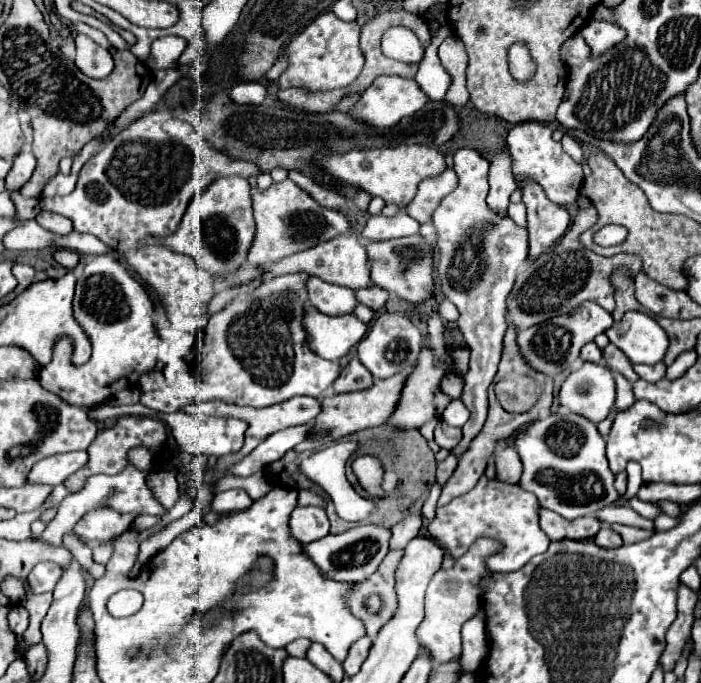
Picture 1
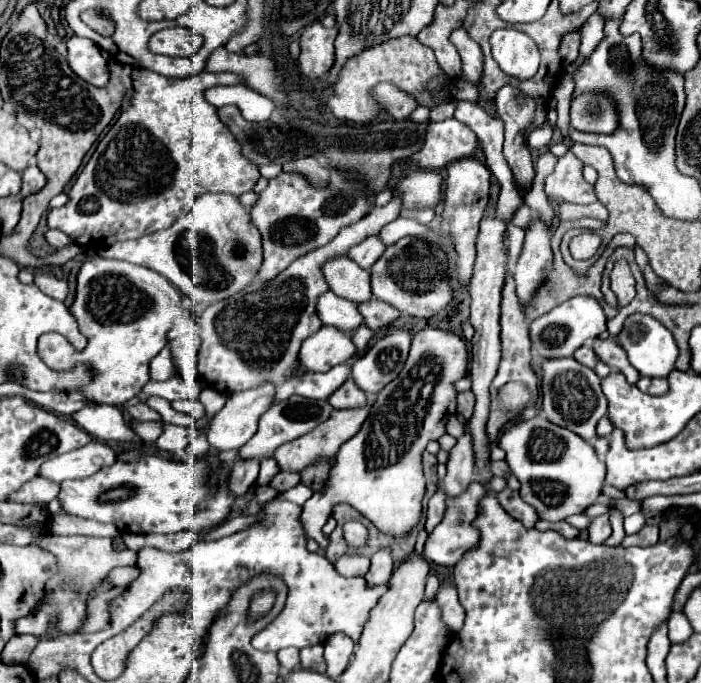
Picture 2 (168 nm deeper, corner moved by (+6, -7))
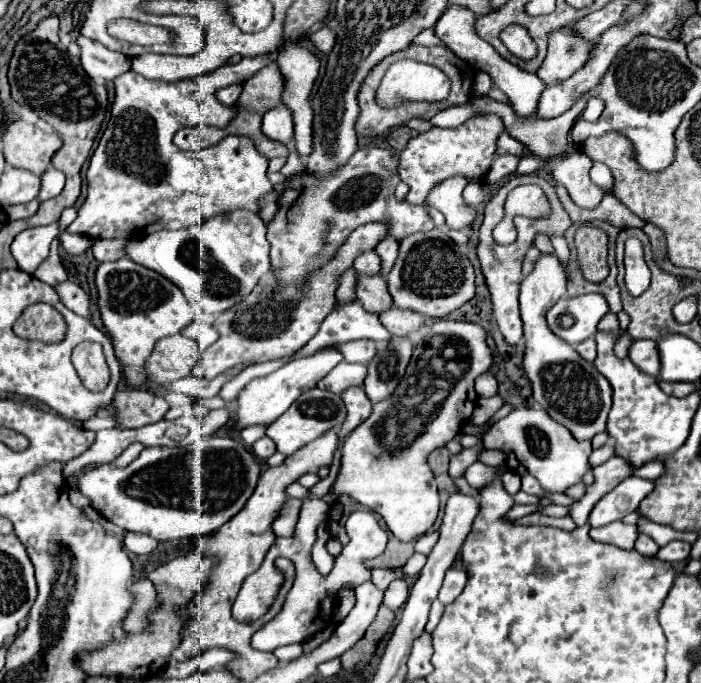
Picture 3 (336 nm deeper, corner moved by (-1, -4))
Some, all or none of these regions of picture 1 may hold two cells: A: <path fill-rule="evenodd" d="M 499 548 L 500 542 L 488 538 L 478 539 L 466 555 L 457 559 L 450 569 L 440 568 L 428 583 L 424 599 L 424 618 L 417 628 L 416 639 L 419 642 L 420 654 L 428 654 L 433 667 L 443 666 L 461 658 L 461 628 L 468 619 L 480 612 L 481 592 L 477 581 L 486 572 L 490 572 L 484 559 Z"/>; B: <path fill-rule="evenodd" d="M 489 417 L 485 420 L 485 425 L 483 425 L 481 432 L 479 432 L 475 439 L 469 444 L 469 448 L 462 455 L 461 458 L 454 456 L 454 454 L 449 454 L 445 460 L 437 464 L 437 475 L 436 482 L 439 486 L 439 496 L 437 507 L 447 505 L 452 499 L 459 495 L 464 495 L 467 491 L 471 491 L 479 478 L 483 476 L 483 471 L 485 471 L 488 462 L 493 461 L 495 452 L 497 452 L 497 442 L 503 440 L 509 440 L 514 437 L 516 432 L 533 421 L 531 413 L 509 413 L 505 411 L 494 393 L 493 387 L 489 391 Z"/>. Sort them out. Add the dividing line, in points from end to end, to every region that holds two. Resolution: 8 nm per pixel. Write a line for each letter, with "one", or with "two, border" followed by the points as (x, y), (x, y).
A: one
B: two, border (458, 458), (454, 471), (441, 489)

